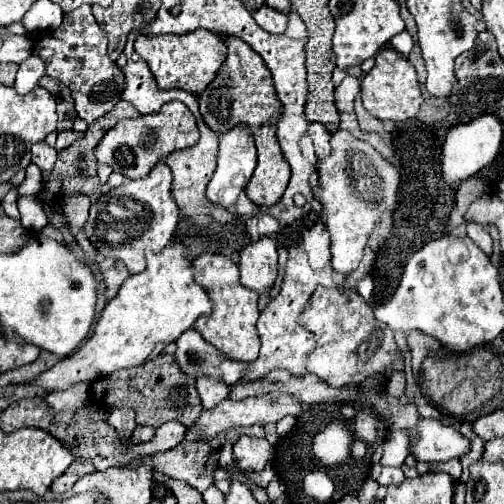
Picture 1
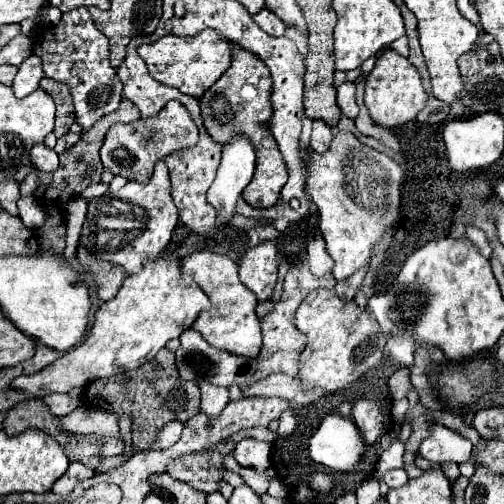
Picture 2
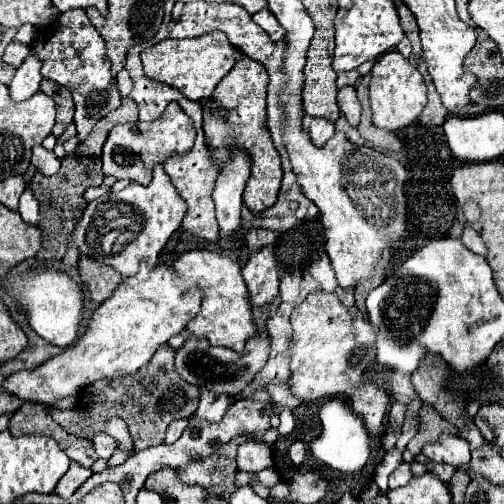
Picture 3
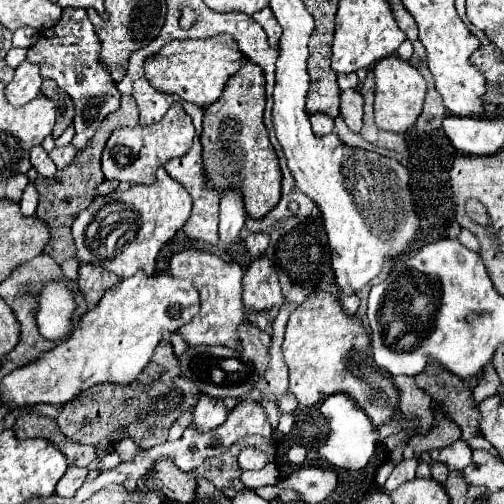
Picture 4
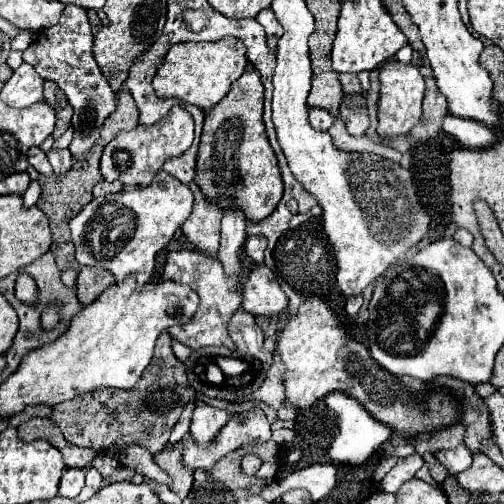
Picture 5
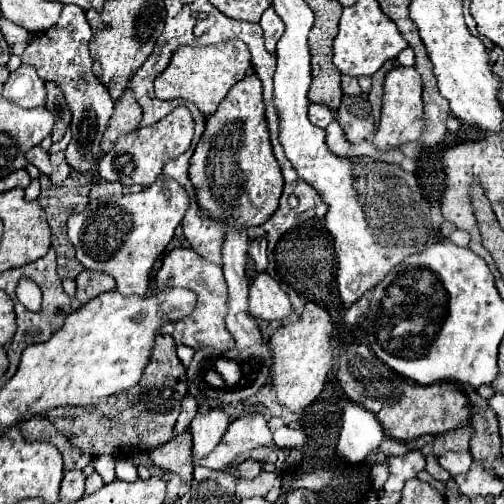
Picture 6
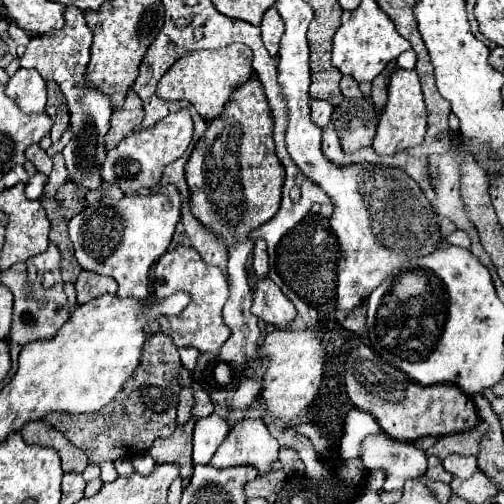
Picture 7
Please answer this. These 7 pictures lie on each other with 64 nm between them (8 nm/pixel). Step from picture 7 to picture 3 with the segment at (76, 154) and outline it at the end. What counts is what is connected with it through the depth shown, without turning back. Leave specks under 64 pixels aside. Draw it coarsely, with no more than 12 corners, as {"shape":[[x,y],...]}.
{"shape":[[82,8],[40,32],[42,76],[70,90],[76,138],[120,106],[102,36]]}

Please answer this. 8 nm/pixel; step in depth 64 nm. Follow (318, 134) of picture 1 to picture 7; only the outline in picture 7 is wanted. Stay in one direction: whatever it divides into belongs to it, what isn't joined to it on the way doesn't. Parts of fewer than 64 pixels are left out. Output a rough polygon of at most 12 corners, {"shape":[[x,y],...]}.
{"shape":[[312,100],[312,122],[324,128],[334,106],[328,100]]}

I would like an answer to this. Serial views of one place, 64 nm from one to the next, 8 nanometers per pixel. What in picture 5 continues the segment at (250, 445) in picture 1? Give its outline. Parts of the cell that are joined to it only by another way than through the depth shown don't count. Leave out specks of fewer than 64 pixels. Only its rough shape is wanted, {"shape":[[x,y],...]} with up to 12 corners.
{"shape":[[254,454],[242,458],[242,472],[254,476],[262,460]]}

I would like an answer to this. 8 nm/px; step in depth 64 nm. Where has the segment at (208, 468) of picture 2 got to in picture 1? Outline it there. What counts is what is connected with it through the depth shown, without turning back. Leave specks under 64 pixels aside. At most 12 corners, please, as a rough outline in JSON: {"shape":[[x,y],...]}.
{"shape":[[200,442],[154,454],[158,472],[204,492],[220,450]]}

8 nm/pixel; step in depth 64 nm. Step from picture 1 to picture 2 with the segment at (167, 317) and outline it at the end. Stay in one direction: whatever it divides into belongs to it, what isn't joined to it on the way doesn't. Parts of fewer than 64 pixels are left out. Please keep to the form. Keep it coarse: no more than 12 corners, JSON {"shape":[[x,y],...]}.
{"shape":[[178,258],[146,260],[80,346],[12,388],[64,394],[136,370],[210,300]]}

